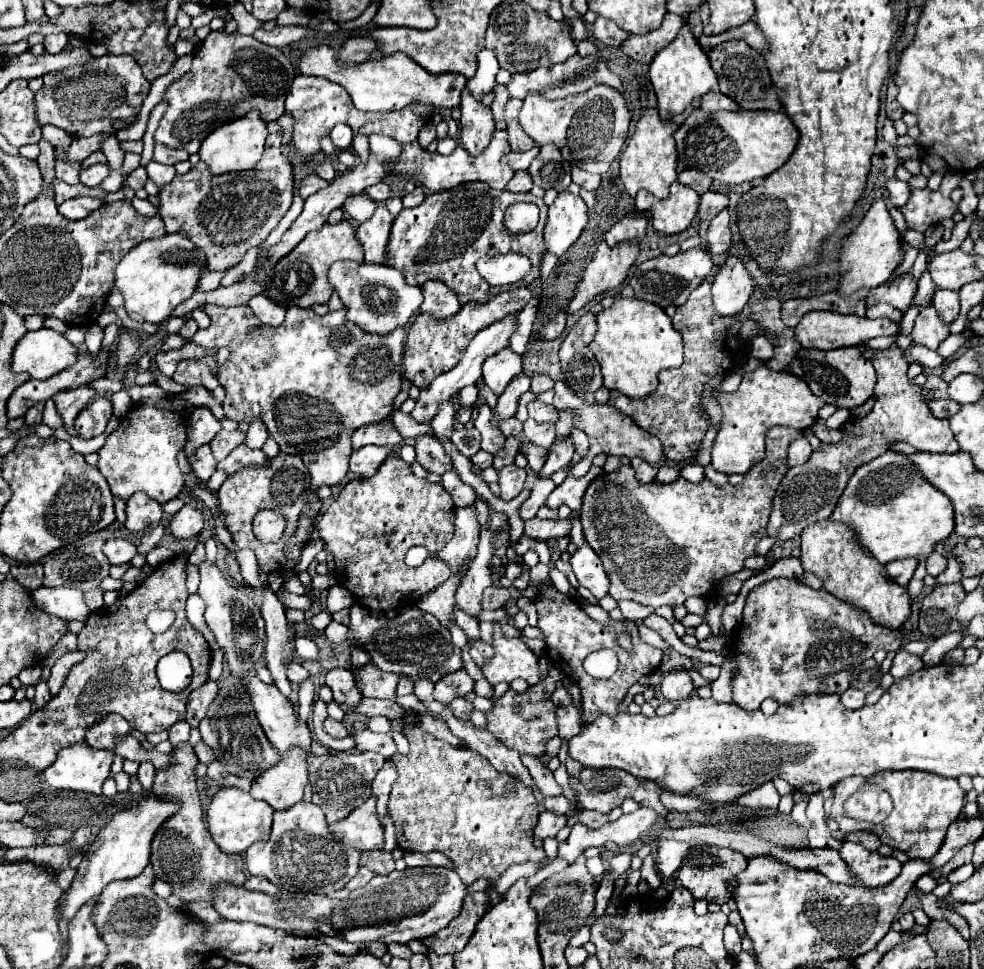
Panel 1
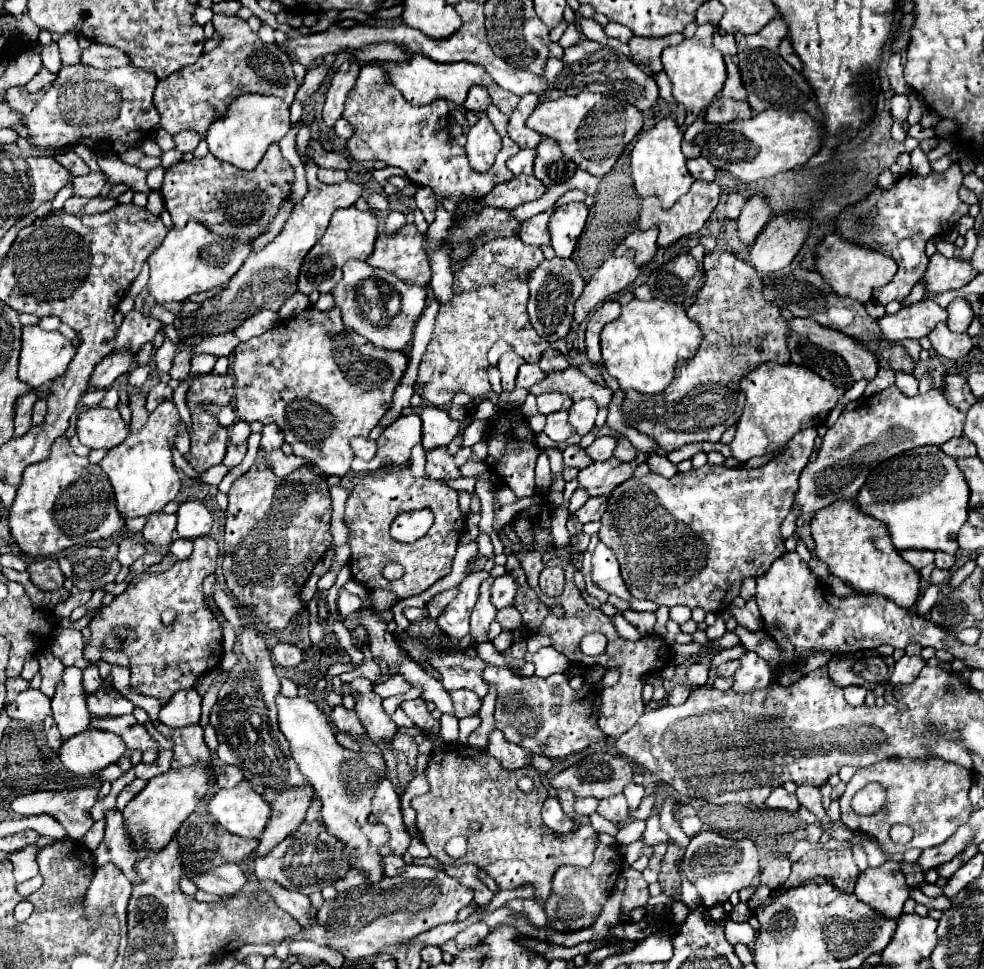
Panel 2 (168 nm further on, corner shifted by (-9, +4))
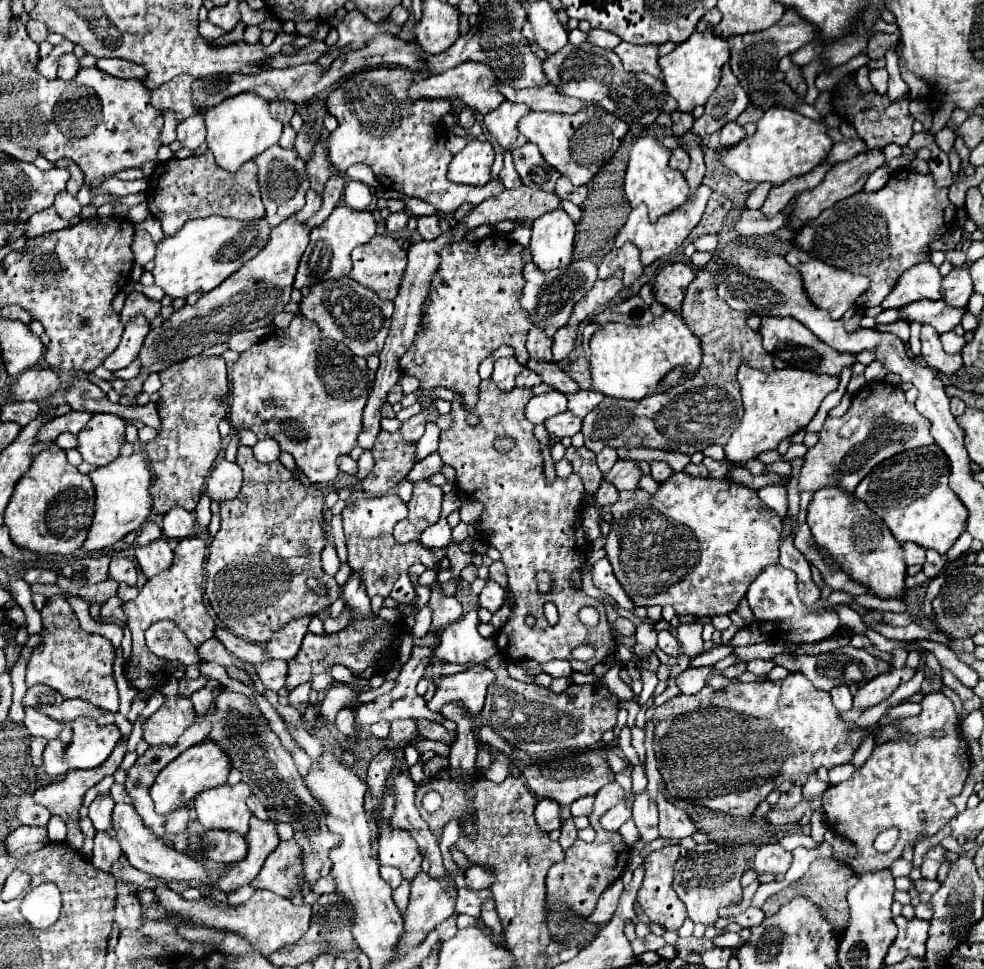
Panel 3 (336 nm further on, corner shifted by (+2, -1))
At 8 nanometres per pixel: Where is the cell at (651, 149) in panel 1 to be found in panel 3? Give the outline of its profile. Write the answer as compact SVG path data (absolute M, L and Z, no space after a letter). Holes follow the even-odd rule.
M655 137L637 139L629 153L623 189L625 189L625 195L627 195L627 201L631 207L637 207L641 203L647 205L651 221L657 221L661 215L677 209L689 195L689 185L687 185L685 177L667 165L669 157L671 157L671 151L667 147L663 147Z

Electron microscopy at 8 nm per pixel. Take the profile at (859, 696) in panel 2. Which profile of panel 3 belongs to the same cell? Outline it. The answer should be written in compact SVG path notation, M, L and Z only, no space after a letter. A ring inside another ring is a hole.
M839 685L839 687L831 689L829 693L831 693L831 699L833 699L833 703L835 703L835 707L837 707L839 711L847 711L847 709L851 709L851 705L853 705L853 695L851 695L849 687Z

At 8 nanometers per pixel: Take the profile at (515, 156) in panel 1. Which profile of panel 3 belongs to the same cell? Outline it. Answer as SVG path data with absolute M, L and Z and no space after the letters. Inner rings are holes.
M505 153L505 165L503 165L501 173L499 173L499 179L503 181L503 185L505 185L507 189L521 187L521 179L519 179L515 167L513 167L513 155L511 155L511 153Z

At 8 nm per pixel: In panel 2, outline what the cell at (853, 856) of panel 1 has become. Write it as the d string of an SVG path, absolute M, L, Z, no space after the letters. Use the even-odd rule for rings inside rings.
M886 862L880 868L860 872L854 894L882 916L888 916L888 920L898 920L902 906L910 896L908 892L910 886L906 884L898 862Z

